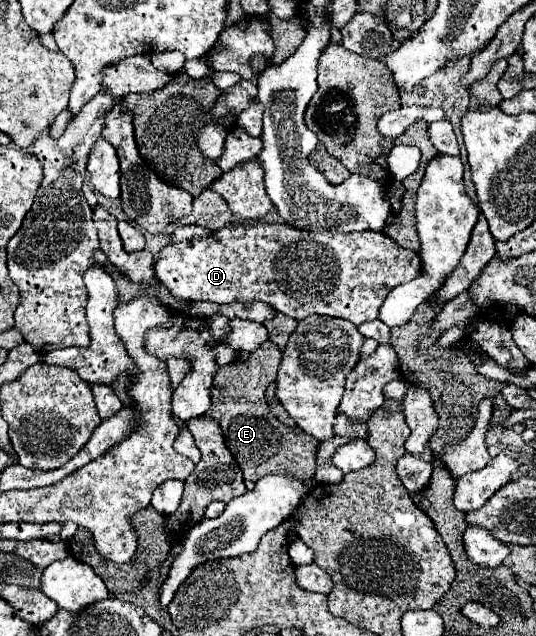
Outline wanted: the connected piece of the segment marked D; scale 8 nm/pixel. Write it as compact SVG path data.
M235 221L205 239L191 239L163 247L155 269L157 277L169 287L169 291L187 301L263 301L293 319L305 319L311 313L319 313L347 319L359 327L379 317L379 307L393 287L417 277L421 271L421 259L415 251L399 247L381 231L339 233L331 229L313 233L279 223Z

